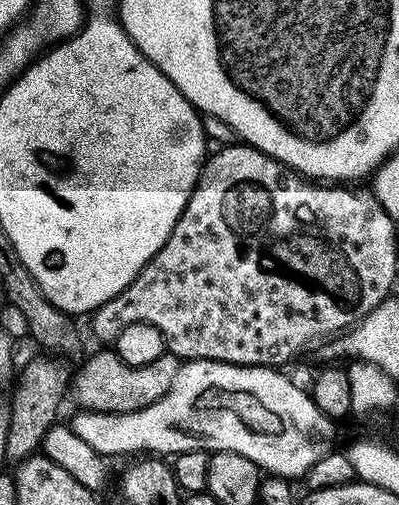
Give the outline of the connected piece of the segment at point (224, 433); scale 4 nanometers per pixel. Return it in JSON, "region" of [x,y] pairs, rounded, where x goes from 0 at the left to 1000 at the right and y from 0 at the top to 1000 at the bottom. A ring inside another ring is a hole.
{"region":[[[481,711],[451,725],[434,770],[424,770],[404,794],[383,794],[383,802],[333,818],[198,810],[173,832],[173,844],[193,865],[203,865],[203,873],[213,873],[213,881],[233,881],[241,897],[261,905],[323,901],[333,893],[376,897],[388,905],[436,905],[466,893],[581,893],[604,897],[604,905],[624,905],[624,913],[644,919],[652,935],[672,943],[739,952],[767,941],[777,925],[794,921],[794,913],[805,913],[825,885],[820,875],[840,861],[842,840],[779,792],[762,768],[757,774],[709,741],[707,733],[687,727],[596,727],[591,719]]]}

